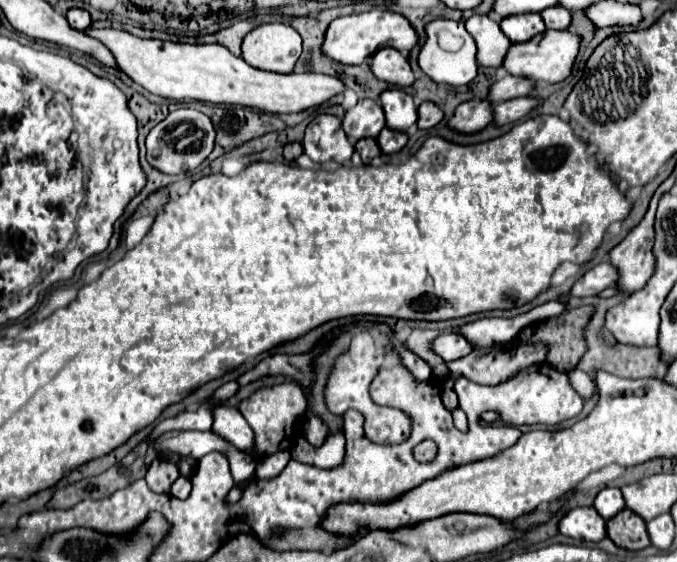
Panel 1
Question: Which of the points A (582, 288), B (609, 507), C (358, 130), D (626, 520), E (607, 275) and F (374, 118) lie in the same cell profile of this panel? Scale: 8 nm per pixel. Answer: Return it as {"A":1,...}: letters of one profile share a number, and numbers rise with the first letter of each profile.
{"A":1,"B":2,"C":3,"D":4,"E":1,"F":3}

